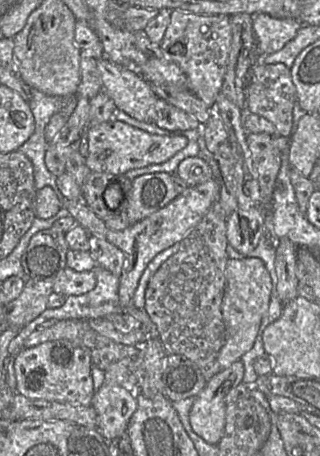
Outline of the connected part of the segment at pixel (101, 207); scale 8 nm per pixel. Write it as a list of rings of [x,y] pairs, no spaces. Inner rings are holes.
[[[91,172],[81,186],[82,201],[103,221],[116,215],[115,212],[127,212],[130,201],[130,189],[132,182],[122,175],[113,175],[103,172]],[[112,183],[118,183],[123,191],[124,199],[121,205],[112,210],[104,199],[105,191]]]

